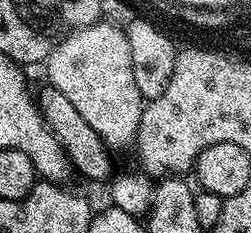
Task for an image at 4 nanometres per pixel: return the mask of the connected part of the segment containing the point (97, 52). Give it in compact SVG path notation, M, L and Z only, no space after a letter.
M113 27L91 28L86 32L73 29L61 36L54 45L47 67L49 67L48 83L57 88L59 94L63 94L63 98L67 98L71 106L75 106L75 110L79 110L79 115L87 122L87 126L91 126L91 130L99 134L105 145L116 150L125 148L128 144L130 147L136 141L143 101L139 94L139 86L135 86L135 74L131 74L131 50L126 46L125 40L122 40L119 30L114 30Z

